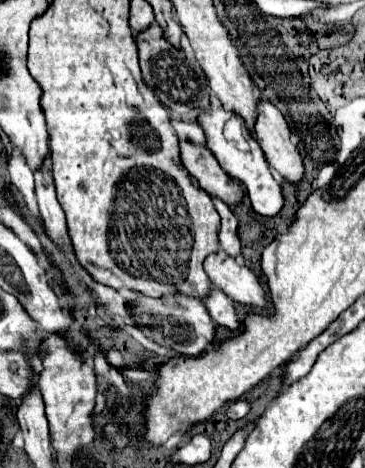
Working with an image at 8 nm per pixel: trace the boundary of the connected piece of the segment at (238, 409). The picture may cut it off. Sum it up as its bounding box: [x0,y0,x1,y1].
[227,401,249,419]

